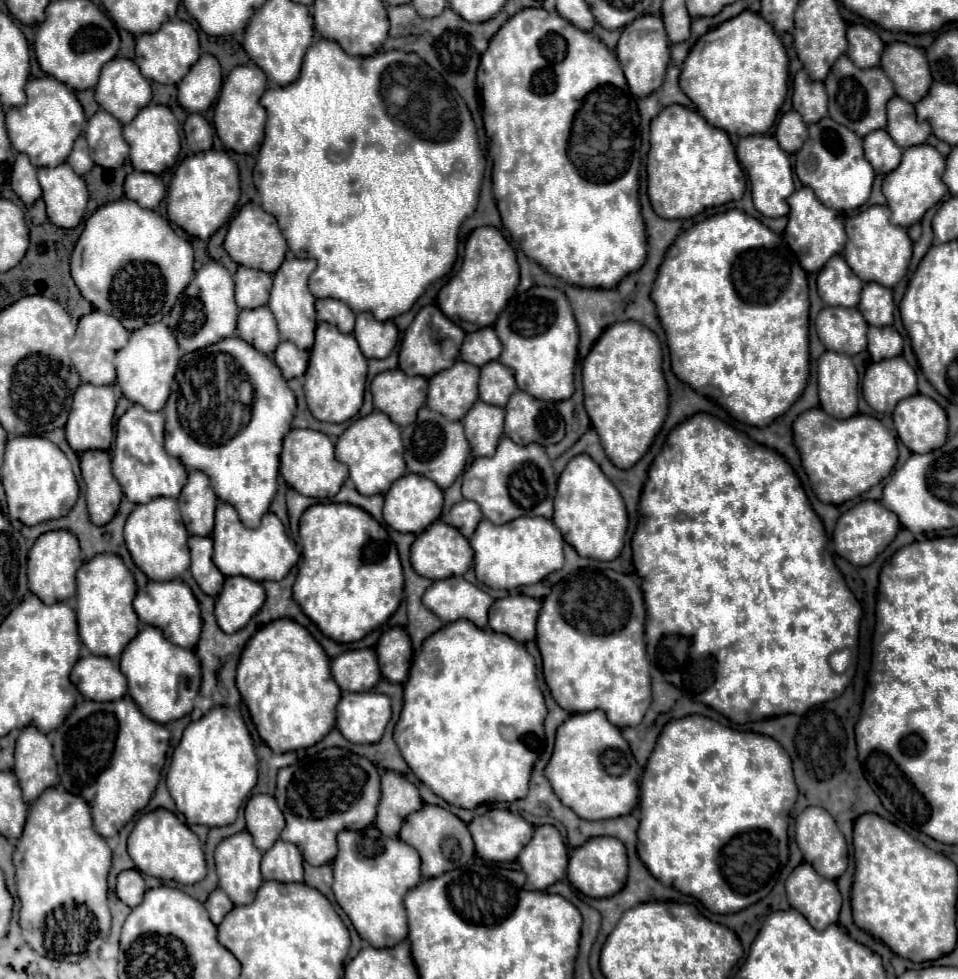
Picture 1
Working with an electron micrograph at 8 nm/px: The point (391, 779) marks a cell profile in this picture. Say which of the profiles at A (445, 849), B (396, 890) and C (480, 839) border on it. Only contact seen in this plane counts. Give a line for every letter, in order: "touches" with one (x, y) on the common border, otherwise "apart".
A: touches (406, 816)
B: touches (383, 832)
C: apart

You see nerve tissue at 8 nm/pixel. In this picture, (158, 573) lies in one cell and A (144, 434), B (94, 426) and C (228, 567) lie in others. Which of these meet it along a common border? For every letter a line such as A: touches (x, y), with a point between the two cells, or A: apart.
A: touches (157, 497)
B: apart
C: apart

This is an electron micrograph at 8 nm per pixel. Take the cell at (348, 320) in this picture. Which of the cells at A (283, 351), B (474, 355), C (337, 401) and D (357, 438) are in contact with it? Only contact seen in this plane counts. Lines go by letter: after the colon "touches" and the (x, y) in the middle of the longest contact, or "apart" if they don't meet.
A: apart
B: apart
C: touches (336, 327)
D: apart

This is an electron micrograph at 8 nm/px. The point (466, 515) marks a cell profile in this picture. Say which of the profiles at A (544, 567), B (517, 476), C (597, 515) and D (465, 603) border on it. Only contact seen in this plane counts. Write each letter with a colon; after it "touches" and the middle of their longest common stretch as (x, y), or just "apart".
A: touches (476, 528)
B: touches (477, 504)
C: apart
D: apart

